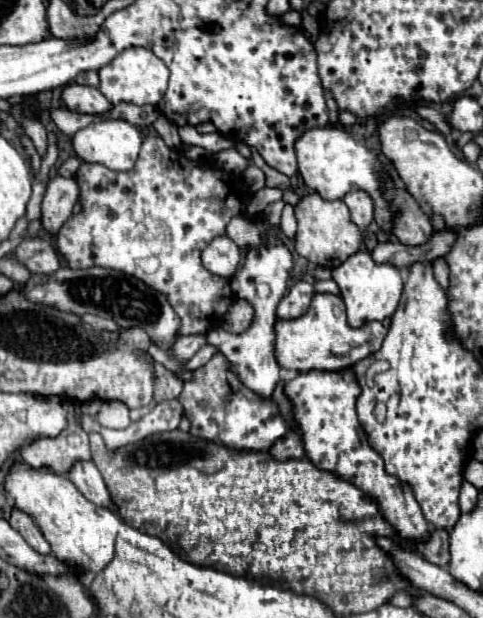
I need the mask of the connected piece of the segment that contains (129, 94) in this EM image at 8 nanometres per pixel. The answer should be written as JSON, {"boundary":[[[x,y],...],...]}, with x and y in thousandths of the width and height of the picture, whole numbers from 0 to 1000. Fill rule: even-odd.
{"boundary":[[[267,76],[251,89],[242,89],[234,99],[226,99],[217,108],[205,112],[205,147],[234,167],[280,167],[280,170],[325,170],[342,147],[350,131],[350,112],[346,105],[308,79],[300,76]]]}

